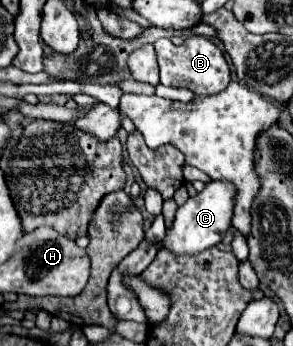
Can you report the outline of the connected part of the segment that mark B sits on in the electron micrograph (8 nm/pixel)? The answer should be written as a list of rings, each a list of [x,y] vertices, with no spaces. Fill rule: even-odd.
[[[189,36],[183,40],[181,46],[175,46],[169,38],[161,38],[153,46],[157,52],[163,86],[189,88],[195,94],[217,94],[223,92],[231,82],[231,68],[221,48],[205,36]]]

